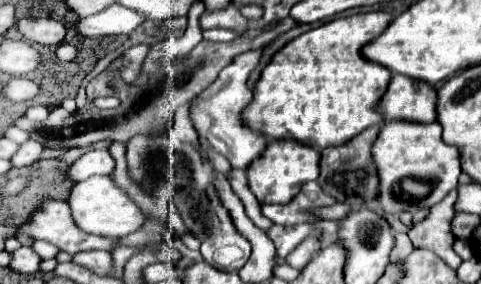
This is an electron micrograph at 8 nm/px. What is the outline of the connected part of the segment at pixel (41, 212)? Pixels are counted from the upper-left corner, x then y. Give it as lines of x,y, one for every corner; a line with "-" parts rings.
46,200
18,230
18,234
26,234
34,240
48,240
70,254
84,250
112,252
118,246
118,238
104,238
80,230
76,222
72,222
68,204
60,200

